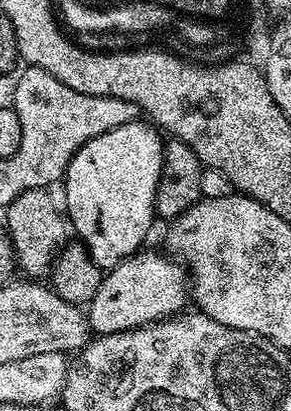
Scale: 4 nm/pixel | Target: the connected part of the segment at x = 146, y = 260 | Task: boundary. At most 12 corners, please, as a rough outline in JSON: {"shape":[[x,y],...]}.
{"shape":[[140,249],[85,306],[96,335],[148,326],[189,302],[174,257]]}

